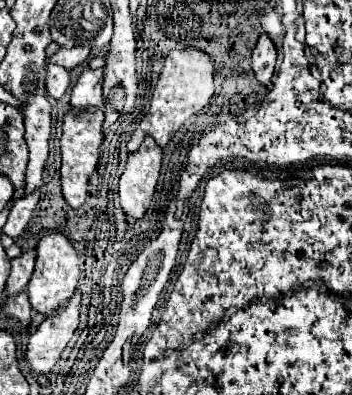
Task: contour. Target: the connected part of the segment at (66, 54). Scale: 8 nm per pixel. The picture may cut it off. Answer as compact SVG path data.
M73 47L73 49L59 49L49 61L71 71L77 65L85 63L87 59L89 59L89 49L87 47Z

